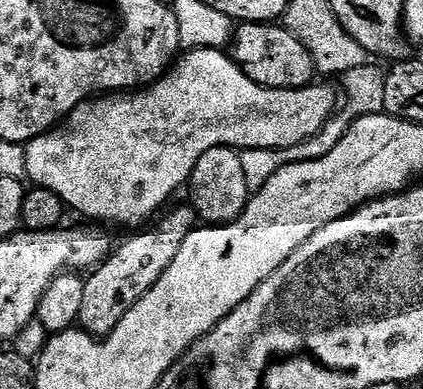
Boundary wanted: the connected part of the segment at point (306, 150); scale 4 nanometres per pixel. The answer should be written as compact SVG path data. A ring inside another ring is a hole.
M367 64L360 68L355 68L348 72L342 79L341 89L344 91L344 98L350 103L347 104L346 110L350 115L335 113L333 118L329 118L324 124L324 128L316 136L312 136L306 142L296 144L292 148L284 148L283 150L269 150L268 148L256 148L255 150L244 150L240 153L240 165L244 168L244 176L248 179L248 188L251 192L264 188L264 184L268 184L268 180L272 180L272 176L276 176L276 172L280 172L280 168L284 168L288 164L296 164L304 160L316 160L320 156L324 156L328 152L332 152L332 148L336 148L336 144L345 136L347 128L350 127L352 119L363 118L369 114L381 114L384 111L384 84L386 83L386 70L383 67Z

